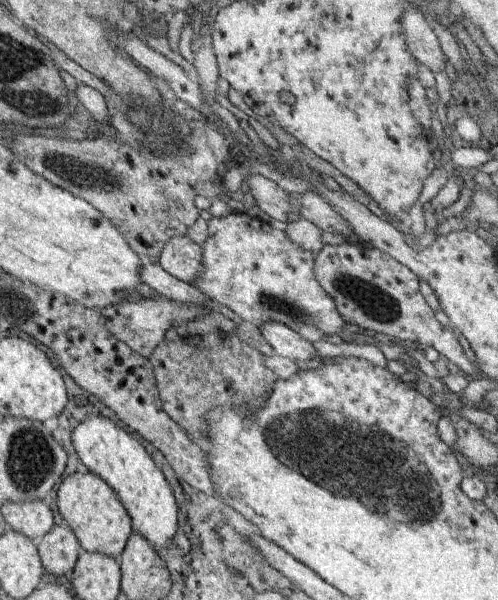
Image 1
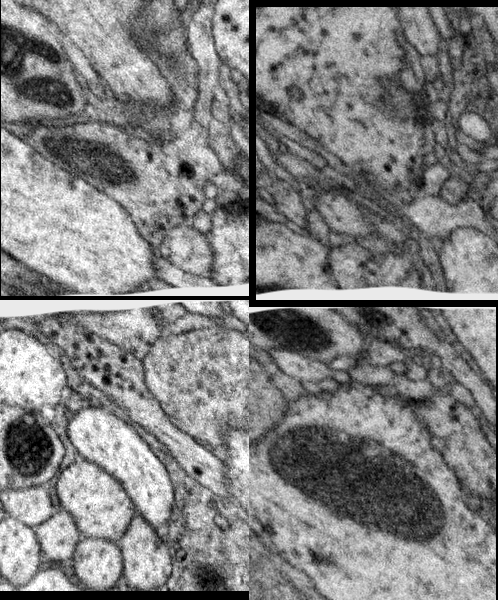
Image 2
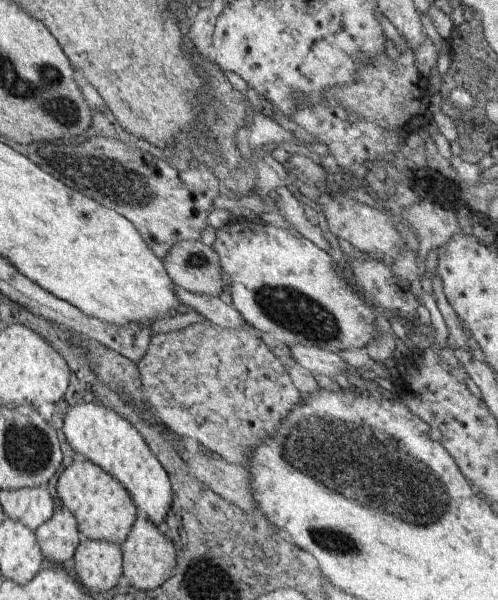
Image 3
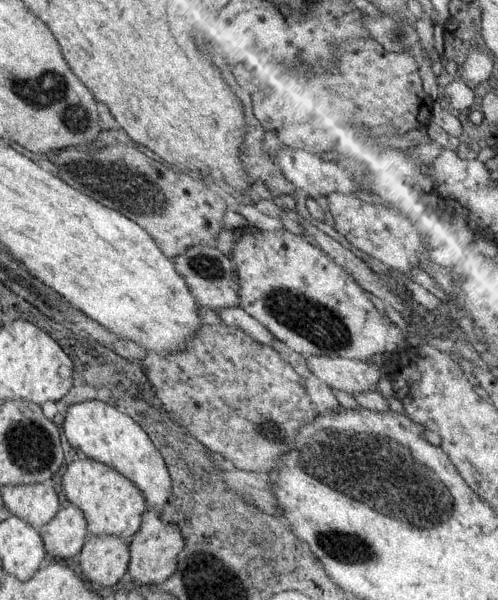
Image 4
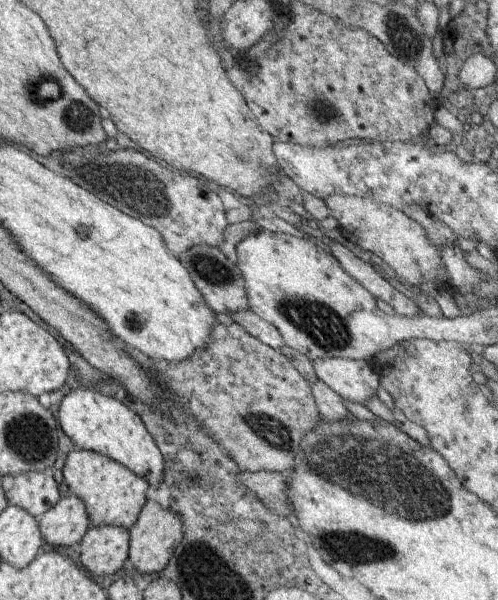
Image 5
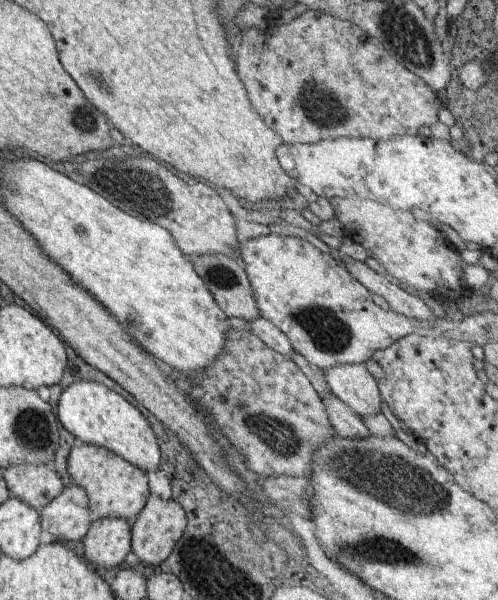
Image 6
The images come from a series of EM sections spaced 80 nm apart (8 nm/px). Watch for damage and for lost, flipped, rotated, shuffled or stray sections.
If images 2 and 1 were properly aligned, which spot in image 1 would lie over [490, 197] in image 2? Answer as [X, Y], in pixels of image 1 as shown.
[484, 200]

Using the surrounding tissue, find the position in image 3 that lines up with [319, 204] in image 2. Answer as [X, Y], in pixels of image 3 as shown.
[313, 207]

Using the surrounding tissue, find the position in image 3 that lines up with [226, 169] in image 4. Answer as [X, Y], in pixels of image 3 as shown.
[223, 166]

